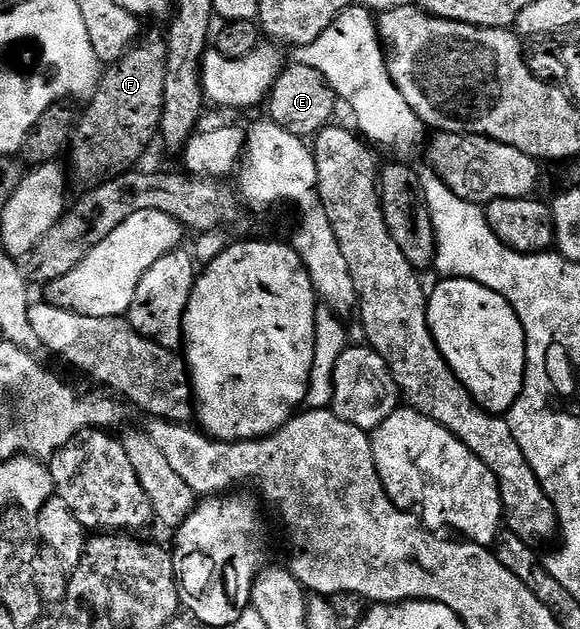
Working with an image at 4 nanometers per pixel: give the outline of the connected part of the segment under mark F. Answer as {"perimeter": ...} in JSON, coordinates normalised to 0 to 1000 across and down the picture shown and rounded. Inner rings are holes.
{"perimeter":[[[276,51],[253,52],[250,65],[248,59],[238,64],[176,114],[174,130],[145,169],[147,181],[131,188],[116,251],[128,272],[147,281],[224,273],[255,240],[257,229],[272,223],[284,169],[288,75]]]}

